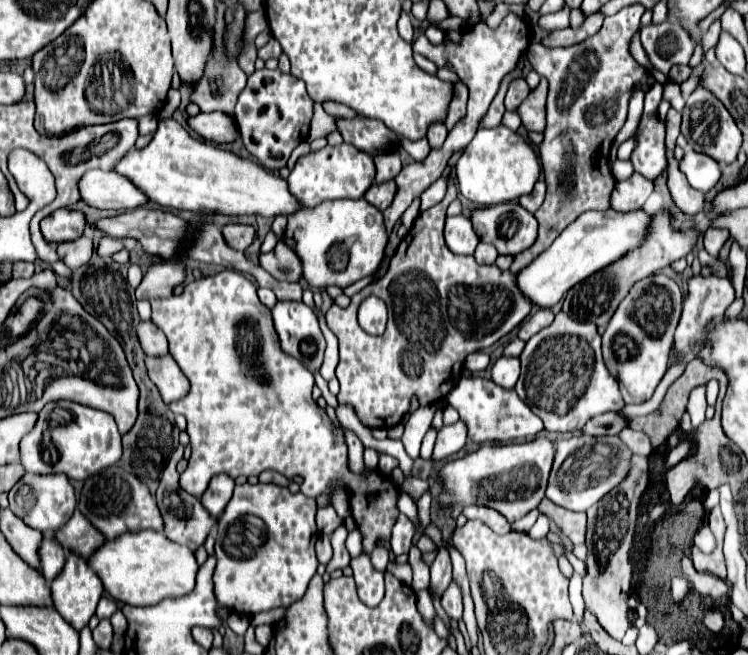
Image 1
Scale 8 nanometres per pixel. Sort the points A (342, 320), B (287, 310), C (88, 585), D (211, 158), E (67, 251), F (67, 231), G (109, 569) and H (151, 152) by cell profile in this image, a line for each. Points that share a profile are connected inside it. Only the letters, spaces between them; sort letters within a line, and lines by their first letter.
A
B
C
D H
E
F
G

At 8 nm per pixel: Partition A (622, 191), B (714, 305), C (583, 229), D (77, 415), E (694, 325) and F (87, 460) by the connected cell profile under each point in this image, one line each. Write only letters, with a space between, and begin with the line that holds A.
A
B E
C
D F

